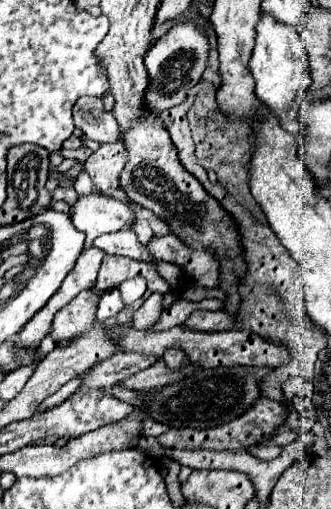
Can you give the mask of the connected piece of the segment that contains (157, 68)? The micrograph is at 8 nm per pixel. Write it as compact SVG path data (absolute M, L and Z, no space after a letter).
M197 18L195 22L179 22L171 28L157 44L153 44L145 56L145 66L149 72L149 88L145 92L145 106L147 110L157 116L159 112L181 104L187 98L187 90L193 88L205 70L207 64L207 30L203 28L203 20Z

